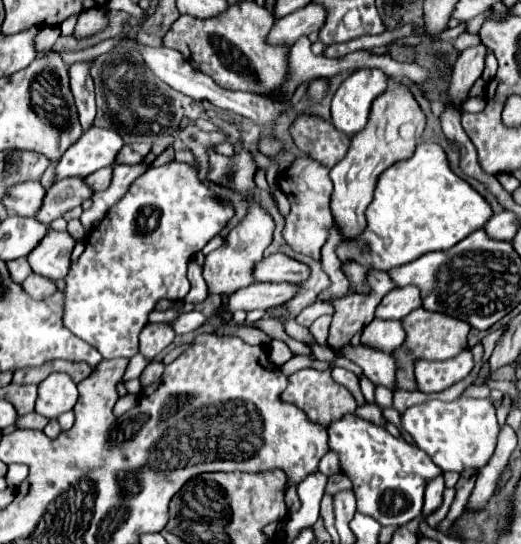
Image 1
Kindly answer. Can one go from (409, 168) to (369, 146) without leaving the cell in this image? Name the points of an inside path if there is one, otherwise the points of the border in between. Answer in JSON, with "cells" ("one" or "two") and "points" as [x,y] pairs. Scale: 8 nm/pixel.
{"cells":"two","points":[[368,208],[373,199],[378,177],[388,167],[394,165],[394,163],[410,158],[420,141]]}

